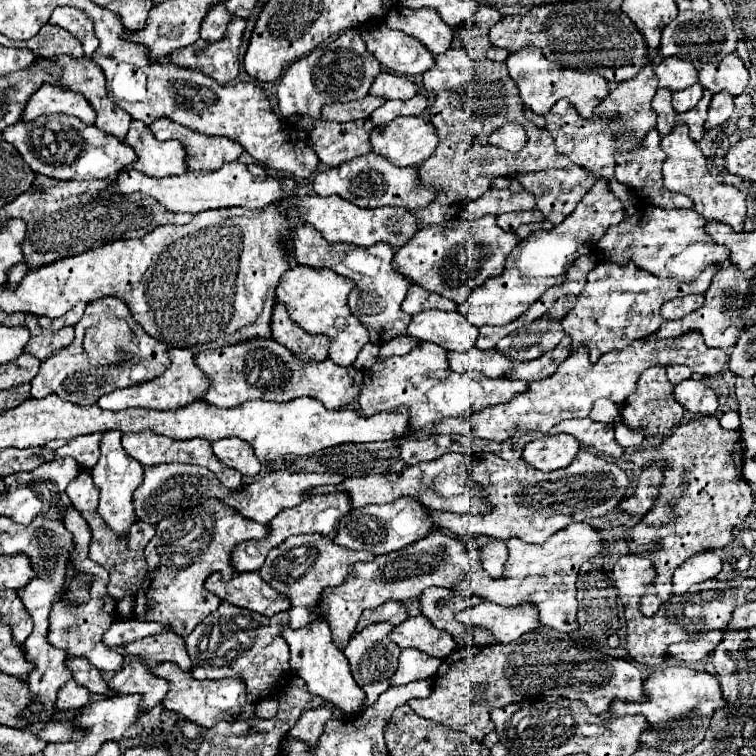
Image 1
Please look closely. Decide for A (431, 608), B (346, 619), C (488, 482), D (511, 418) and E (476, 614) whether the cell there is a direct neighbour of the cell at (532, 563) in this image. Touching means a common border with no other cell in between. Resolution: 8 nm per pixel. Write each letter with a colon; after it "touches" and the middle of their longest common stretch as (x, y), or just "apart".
A: touches (462, 595)
B: touches (466, 576)
C: touches (544, 540)
D: apart
E: touches (515, 604)

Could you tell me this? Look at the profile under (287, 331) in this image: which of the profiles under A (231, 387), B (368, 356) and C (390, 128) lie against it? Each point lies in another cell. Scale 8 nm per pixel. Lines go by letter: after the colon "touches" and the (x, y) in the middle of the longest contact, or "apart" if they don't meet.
A: touches (296, 352)
B: apart
C: apart

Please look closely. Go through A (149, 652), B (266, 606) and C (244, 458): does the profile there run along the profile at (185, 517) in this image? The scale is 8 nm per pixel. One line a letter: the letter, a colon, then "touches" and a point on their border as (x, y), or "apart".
A: touches (178, 634)
B: touches (222, 577)
C: apart

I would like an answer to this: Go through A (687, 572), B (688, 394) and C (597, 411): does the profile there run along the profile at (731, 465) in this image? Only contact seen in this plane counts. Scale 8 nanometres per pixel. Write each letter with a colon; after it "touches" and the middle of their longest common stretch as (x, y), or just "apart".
A: touches (685, 561)
B: touches (705, 414)
C: apart

